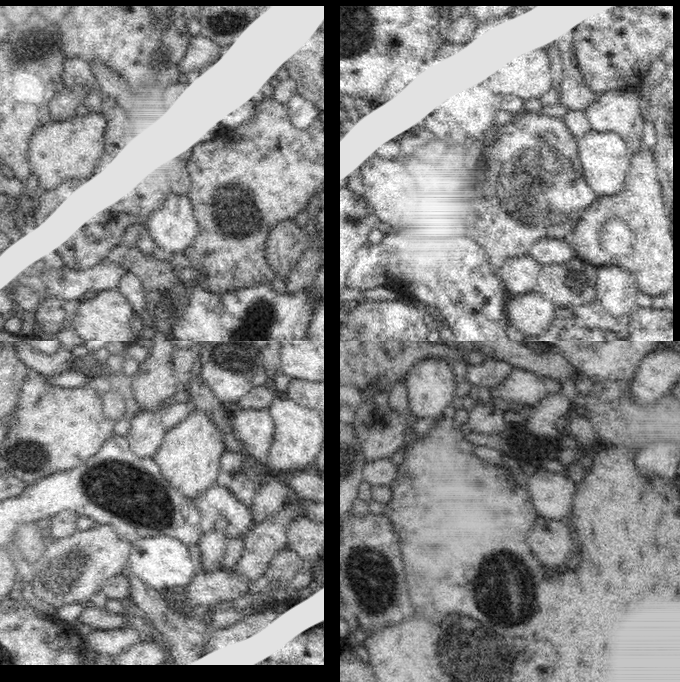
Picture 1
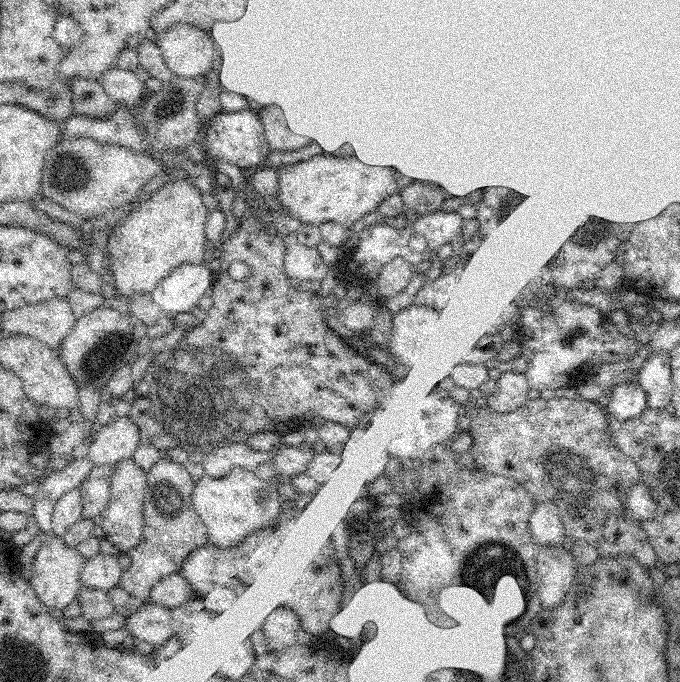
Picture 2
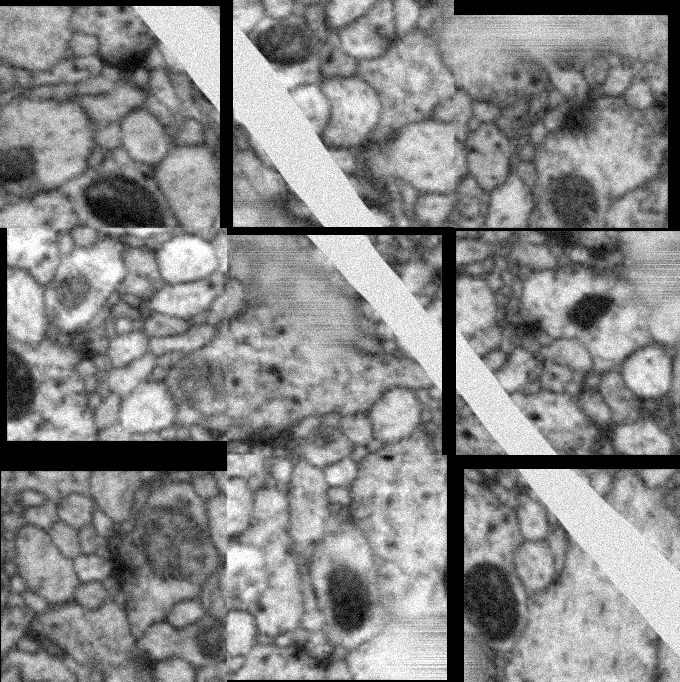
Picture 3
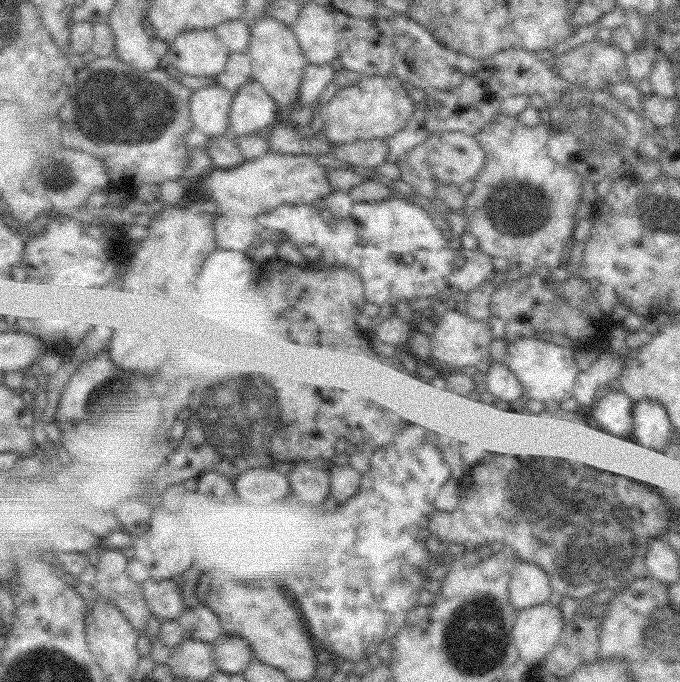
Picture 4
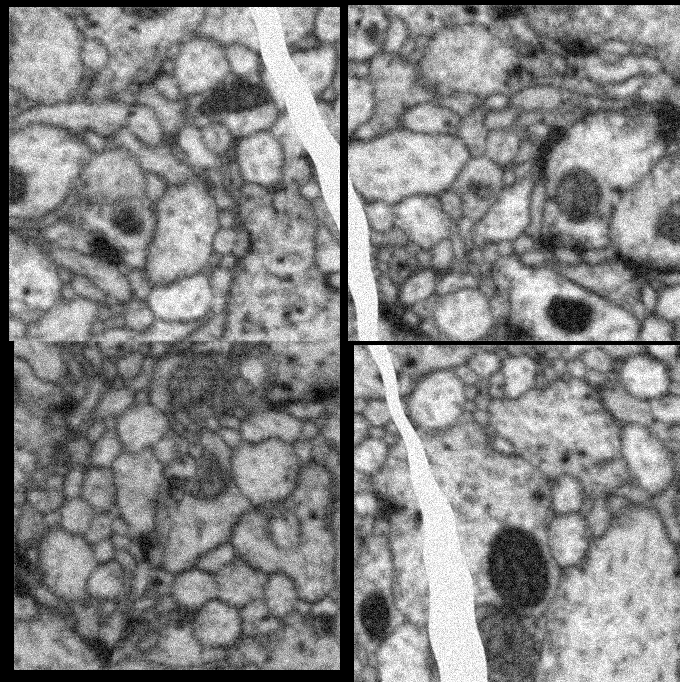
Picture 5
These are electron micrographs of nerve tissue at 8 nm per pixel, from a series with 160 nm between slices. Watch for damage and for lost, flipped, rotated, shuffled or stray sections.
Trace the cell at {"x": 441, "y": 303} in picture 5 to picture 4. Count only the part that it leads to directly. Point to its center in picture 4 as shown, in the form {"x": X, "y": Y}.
{"x": 459, "y": 342}

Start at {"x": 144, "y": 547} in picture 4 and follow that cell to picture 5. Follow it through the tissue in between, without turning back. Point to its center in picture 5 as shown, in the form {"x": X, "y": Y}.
{"x": 138, "y": 477}

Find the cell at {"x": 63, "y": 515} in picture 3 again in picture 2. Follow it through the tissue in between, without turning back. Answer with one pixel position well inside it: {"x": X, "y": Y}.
{"x": 96, "y": 489}

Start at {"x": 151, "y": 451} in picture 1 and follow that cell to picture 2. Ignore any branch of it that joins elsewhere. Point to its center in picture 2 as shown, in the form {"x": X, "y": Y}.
{"x": 125, "y": 87}

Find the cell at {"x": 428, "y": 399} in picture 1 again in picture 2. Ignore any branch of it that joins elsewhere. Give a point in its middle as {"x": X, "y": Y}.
{"x": 424, "y": 420}

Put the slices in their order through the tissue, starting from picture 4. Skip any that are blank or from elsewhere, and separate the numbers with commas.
4, 2, 5, 3, 1

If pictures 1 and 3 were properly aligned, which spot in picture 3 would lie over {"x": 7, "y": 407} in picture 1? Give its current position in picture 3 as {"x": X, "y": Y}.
{"x": 4, "y": 108}

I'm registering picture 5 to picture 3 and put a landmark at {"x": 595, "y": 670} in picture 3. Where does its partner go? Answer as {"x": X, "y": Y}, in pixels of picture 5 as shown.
{"x": 632, "y": 624}

